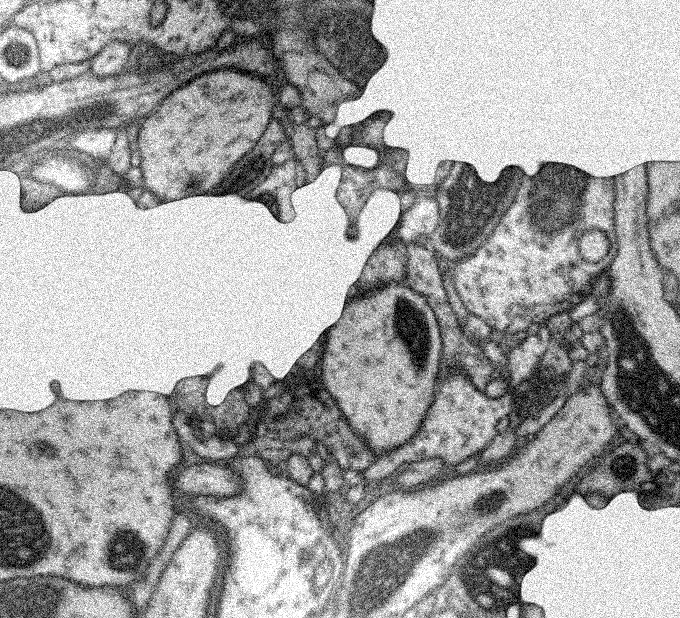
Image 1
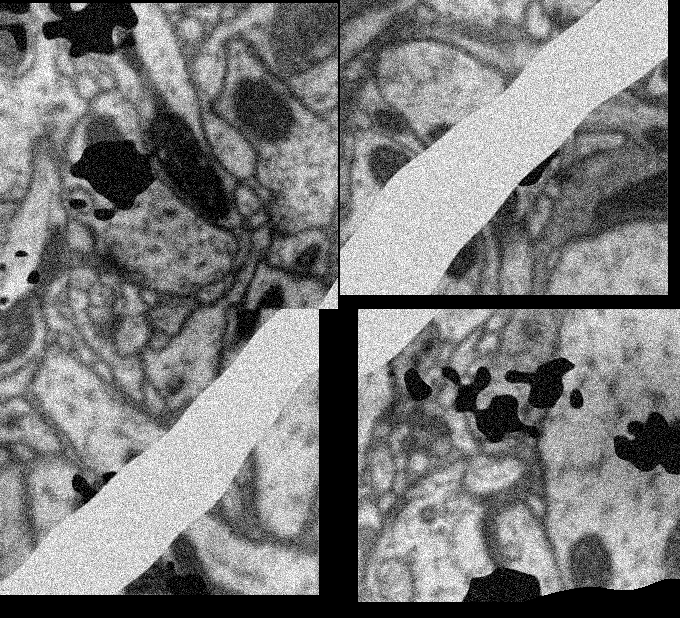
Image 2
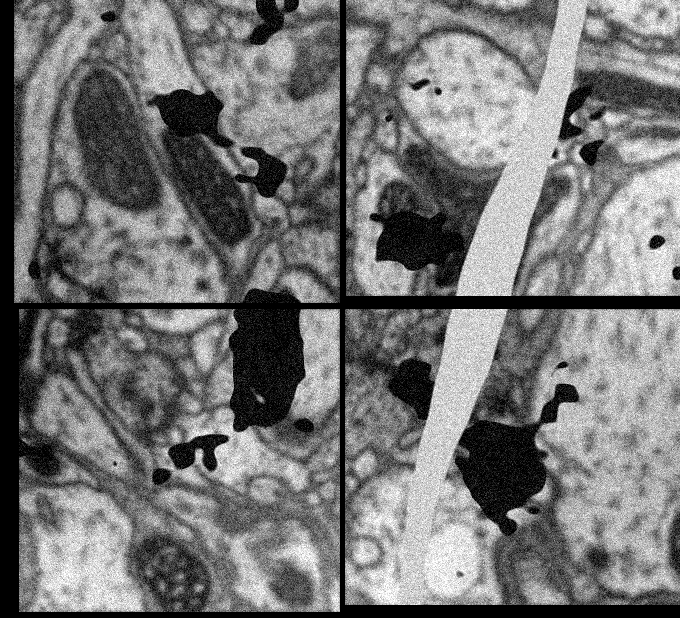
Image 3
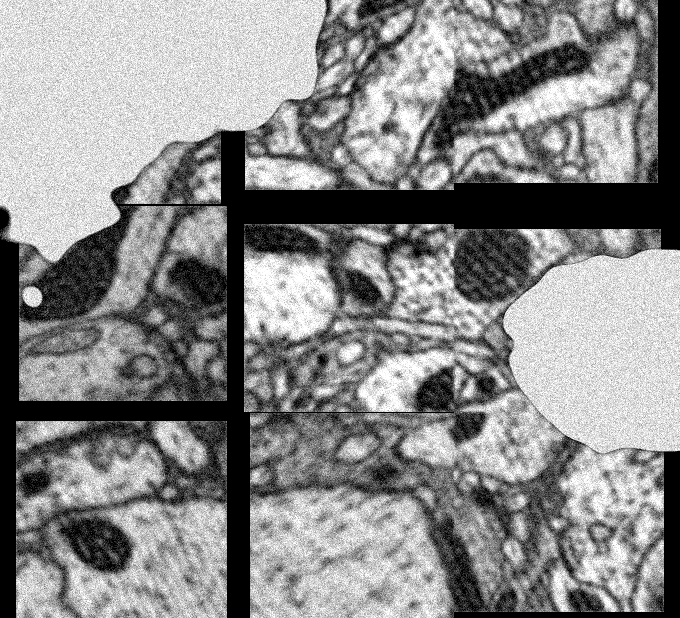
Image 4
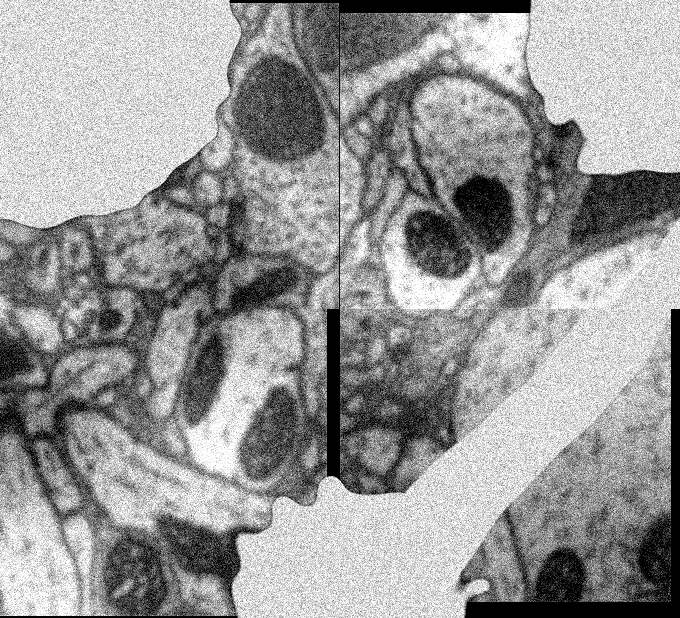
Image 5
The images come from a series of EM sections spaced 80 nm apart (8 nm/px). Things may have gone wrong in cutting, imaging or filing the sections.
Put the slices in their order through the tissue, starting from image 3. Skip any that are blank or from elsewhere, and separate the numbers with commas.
3, 1, 2, 4, 5

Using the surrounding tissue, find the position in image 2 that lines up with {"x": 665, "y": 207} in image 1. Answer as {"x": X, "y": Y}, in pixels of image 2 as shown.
{"x": 6, "y": 165}

